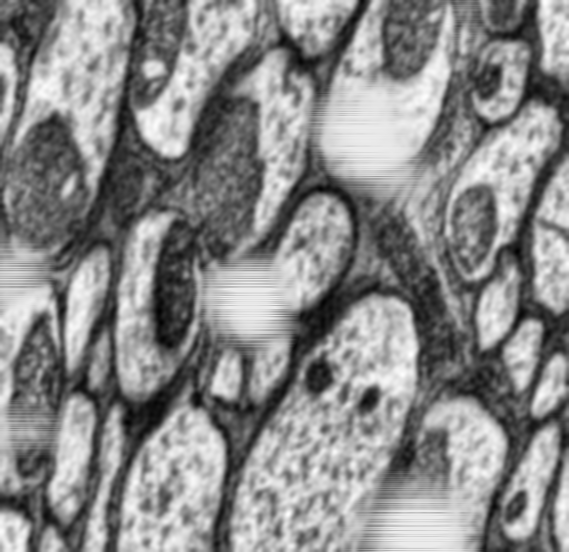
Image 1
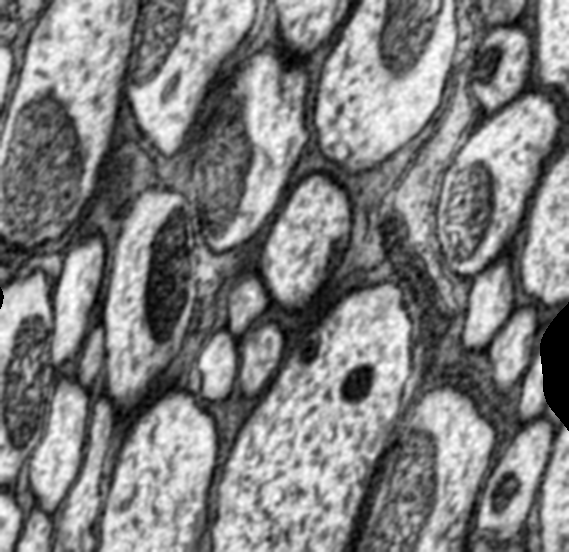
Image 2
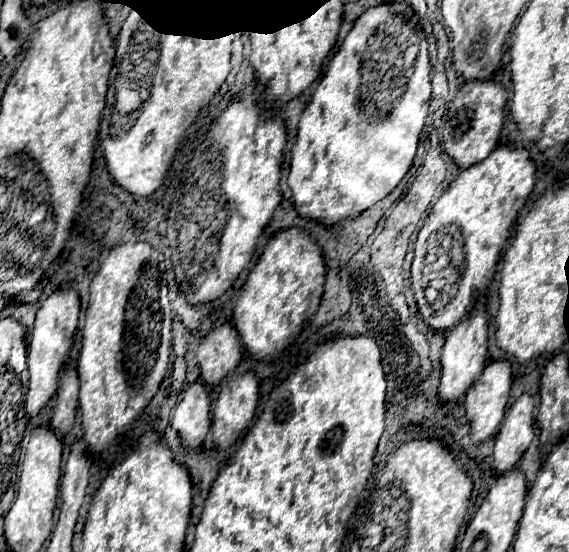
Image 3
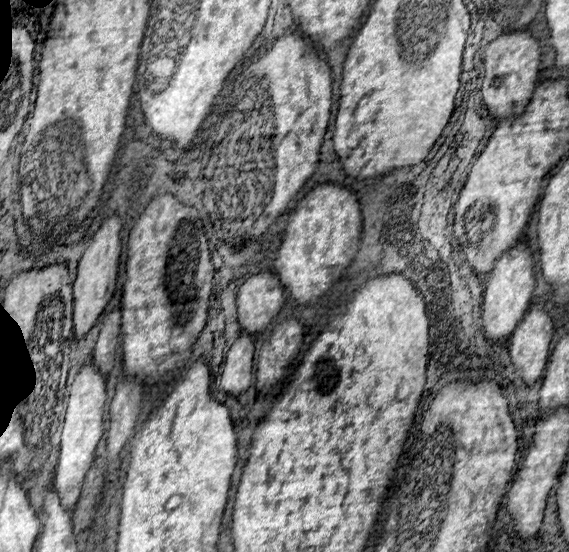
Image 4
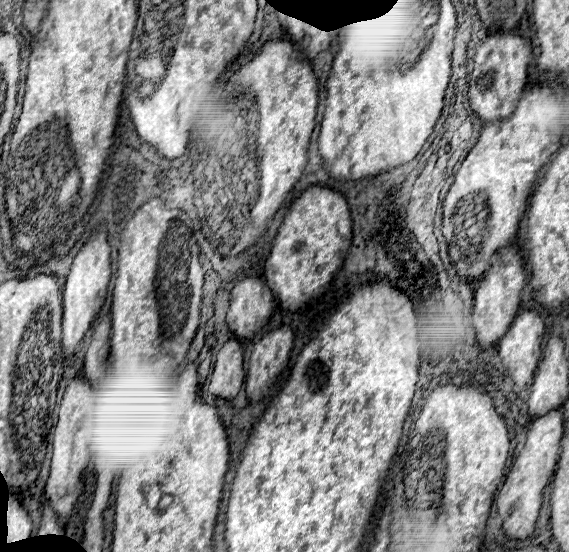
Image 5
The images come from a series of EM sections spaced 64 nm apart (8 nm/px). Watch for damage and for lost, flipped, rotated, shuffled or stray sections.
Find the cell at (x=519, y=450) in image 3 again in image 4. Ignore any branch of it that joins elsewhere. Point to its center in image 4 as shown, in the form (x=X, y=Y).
(x=559, y=387)

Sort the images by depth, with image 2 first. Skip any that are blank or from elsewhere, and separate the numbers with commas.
2, 3, 1, 5, 4

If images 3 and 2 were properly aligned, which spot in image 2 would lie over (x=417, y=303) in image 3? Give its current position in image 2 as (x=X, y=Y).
(x=441, y=246)

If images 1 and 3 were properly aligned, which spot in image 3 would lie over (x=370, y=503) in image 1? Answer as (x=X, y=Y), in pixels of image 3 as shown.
(x=330, y=540)

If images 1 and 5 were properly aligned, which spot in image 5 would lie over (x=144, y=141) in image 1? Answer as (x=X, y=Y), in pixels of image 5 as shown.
(x=144, y=141)

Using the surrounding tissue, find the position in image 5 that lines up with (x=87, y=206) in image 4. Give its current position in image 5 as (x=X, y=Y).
(x=75, y=208)

